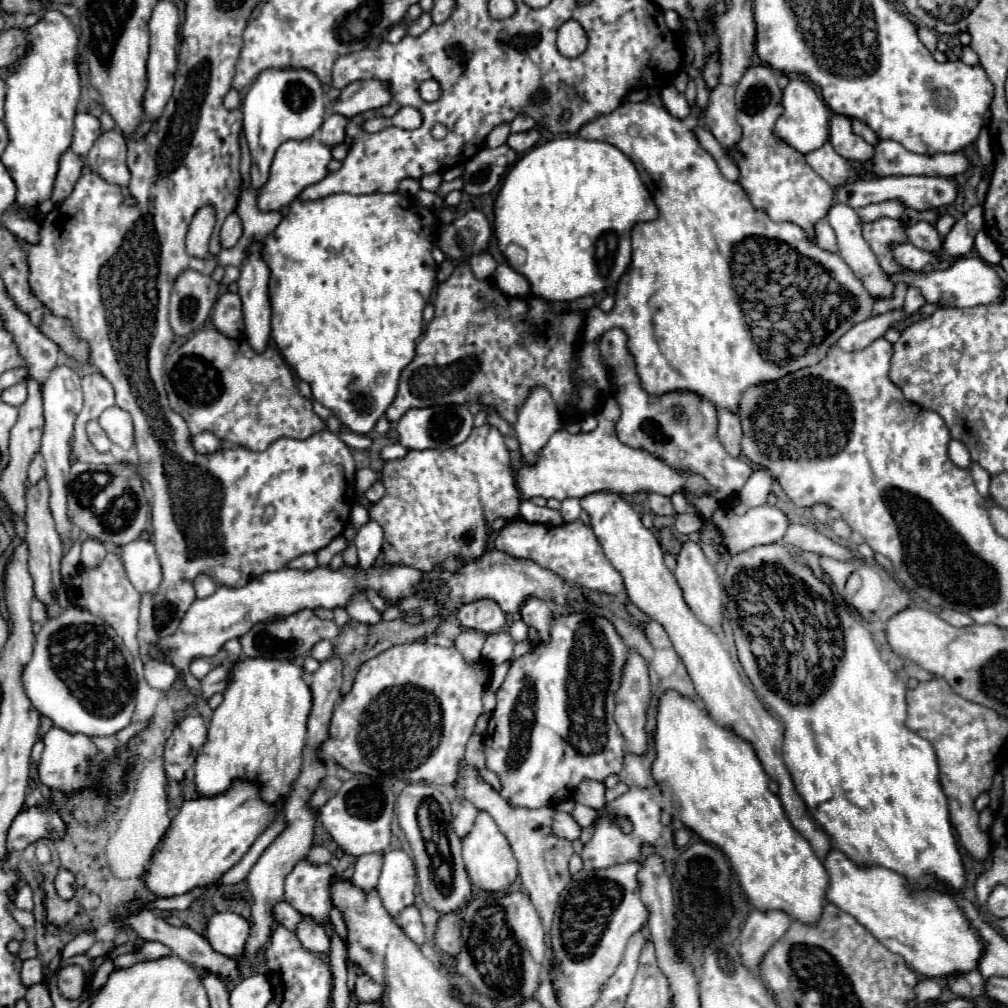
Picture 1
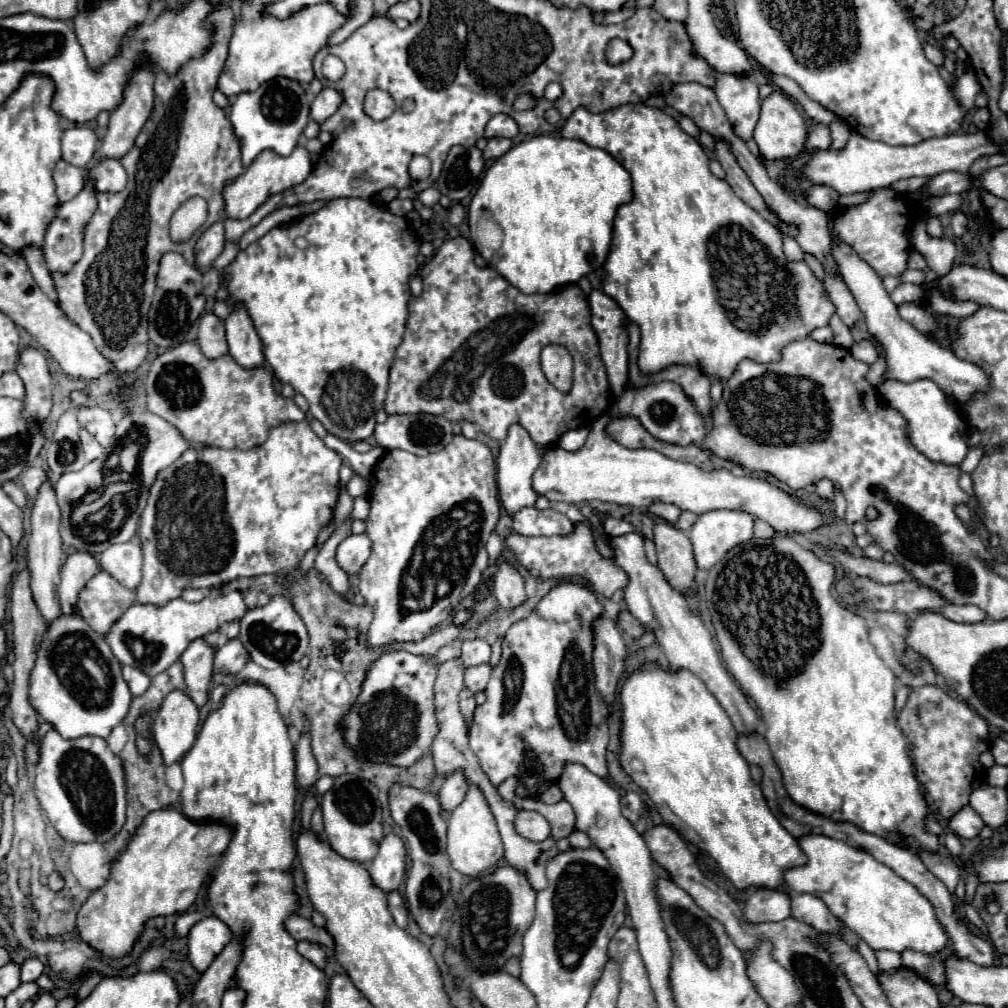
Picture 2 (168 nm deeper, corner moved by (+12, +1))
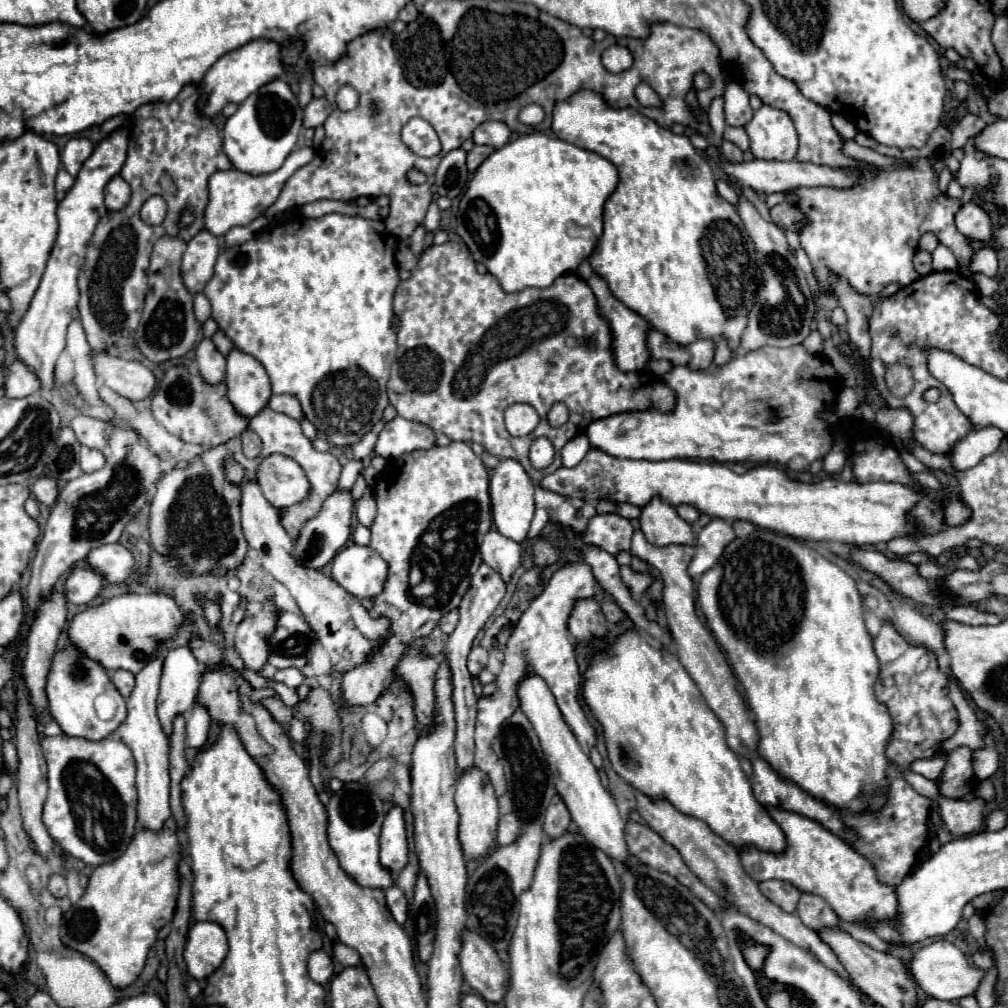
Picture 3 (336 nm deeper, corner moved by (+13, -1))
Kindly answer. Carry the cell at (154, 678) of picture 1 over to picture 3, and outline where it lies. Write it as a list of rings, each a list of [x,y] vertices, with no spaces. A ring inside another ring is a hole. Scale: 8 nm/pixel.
[[[115,670],[111,680],[113,680],[113,684],[117,686],[117,690],[121,692],[123,698],[127,698],[131,694],[133,686],[135,686],[135,676],[131,672],[127,672],[127,670]]]

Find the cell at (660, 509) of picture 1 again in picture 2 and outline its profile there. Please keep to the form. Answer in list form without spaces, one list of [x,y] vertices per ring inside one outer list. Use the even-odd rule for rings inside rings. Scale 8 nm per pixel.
[[[658,502],[658,504],[650,504],[648,506],[648,512],[654,514],[654,516],[660,516],[664,518],[666,522],[674,524],[678,520],[678,514],[680,514],[680,508],[674,506],[674,504],[666,504],[666,502]]]

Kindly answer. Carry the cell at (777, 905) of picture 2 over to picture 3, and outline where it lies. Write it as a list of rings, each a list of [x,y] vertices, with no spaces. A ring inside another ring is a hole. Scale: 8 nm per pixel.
[[[765,880],[759,884],[759,888],[771,902],[779,904],[785,912],[795,912],[801,892],[793,884],[783,880]]]

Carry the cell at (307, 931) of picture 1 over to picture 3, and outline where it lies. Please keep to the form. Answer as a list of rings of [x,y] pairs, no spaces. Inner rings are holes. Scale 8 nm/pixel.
[[[317,950],[309,956],[309,976],[317,984],[327,984],[333,976],[333,960],[329,958],[327,952]]]

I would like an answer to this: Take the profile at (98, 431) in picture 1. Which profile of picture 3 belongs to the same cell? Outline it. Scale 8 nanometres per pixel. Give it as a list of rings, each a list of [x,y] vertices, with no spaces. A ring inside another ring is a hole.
[[[89,448],[83,450],[83,454],[81,454],[81,470],[83,470],[85,474],[99,470],[103,464],[105,464],[105,458],[103,458],[101,452],[89,450]]]

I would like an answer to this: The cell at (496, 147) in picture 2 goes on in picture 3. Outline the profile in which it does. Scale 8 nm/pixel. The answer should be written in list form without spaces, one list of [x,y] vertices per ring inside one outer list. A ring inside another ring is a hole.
[[[473,146],[473,150],[467,152],[467,166],[469,166],[469,172],[473,172],[491,152],[493,152],[491,146]]]

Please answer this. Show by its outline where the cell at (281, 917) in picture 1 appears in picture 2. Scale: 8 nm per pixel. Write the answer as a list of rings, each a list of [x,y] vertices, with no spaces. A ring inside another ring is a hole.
[[[290,914],[284,922],[284,928],[290,932],[290,936],[294,940],[310,940],[310,942],[318,942],[322,946],[334,948],[332,936],[324,928],[316,928],[308,918],[302,918],[298,914]]]

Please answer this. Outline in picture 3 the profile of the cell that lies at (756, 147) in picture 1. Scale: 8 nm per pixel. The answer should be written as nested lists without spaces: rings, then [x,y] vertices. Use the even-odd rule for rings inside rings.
[[[729,82],[725,88],[723,100],[725,100],[725,104],[723,104],[725,122],[729,126],[745,126],[753,118],[753,110],[749,106],[749,96],[745,94],[745,90],[739,84]]]

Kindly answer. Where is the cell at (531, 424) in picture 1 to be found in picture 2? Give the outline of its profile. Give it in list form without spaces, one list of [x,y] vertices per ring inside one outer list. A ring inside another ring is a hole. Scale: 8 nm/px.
[[[512,424],[508,428],[508,436],[500,444],[500,452],[498,452],[498,494],[500,494],[502,506],[508,510],[508,514],[514,514],[524,506],[535,505],[538,496],[532,490],[532,474],[540,462],[542,462],[540,450],[534,444],[534,440],[530,440],[530,434],[520,424]]]

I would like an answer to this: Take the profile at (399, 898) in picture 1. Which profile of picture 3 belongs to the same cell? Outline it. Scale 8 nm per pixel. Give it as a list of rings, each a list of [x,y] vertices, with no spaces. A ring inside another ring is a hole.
[[[393,806],[383,822],[381,830],[381,864],[389,868],[393,874],[399,874],[407,864],[407,834],[405,834],[405,820],[403,808]]]

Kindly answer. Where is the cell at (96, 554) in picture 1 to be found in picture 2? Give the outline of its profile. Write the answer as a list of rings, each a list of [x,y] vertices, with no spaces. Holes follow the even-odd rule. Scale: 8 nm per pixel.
[[[72,552],[60,572],[60,586],[58,586],[58,598],[60,598],[60,610],[62,614],[72,614],[76,604],[76,594],[80,588],[98,572],[98,562],[88,552]]]

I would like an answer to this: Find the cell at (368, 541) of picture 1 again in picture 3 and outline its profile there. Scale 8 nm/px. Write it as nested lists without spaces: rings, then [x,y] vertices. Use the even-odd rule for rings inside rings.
[[[351,544],[339,550],[331,564],[335,582],[361,600],[373,600],[385,588],[389,566],[371,546]]]

